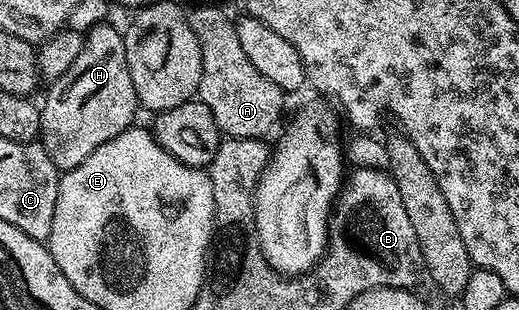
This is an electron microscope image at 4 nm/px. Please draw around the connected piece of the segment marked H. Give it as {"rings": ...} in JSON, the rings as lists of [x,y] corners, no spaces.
{"rings":[[[104,24],[86,31],[81,53],[59,78],[50,83],[47,99],[41,102],[39,138],[53,164],[61,172],[77,168],[85,156],[97,152],[105,140],[113,140],[136,121],[139,98],[129,76],[125,44],[120,27]]]}

